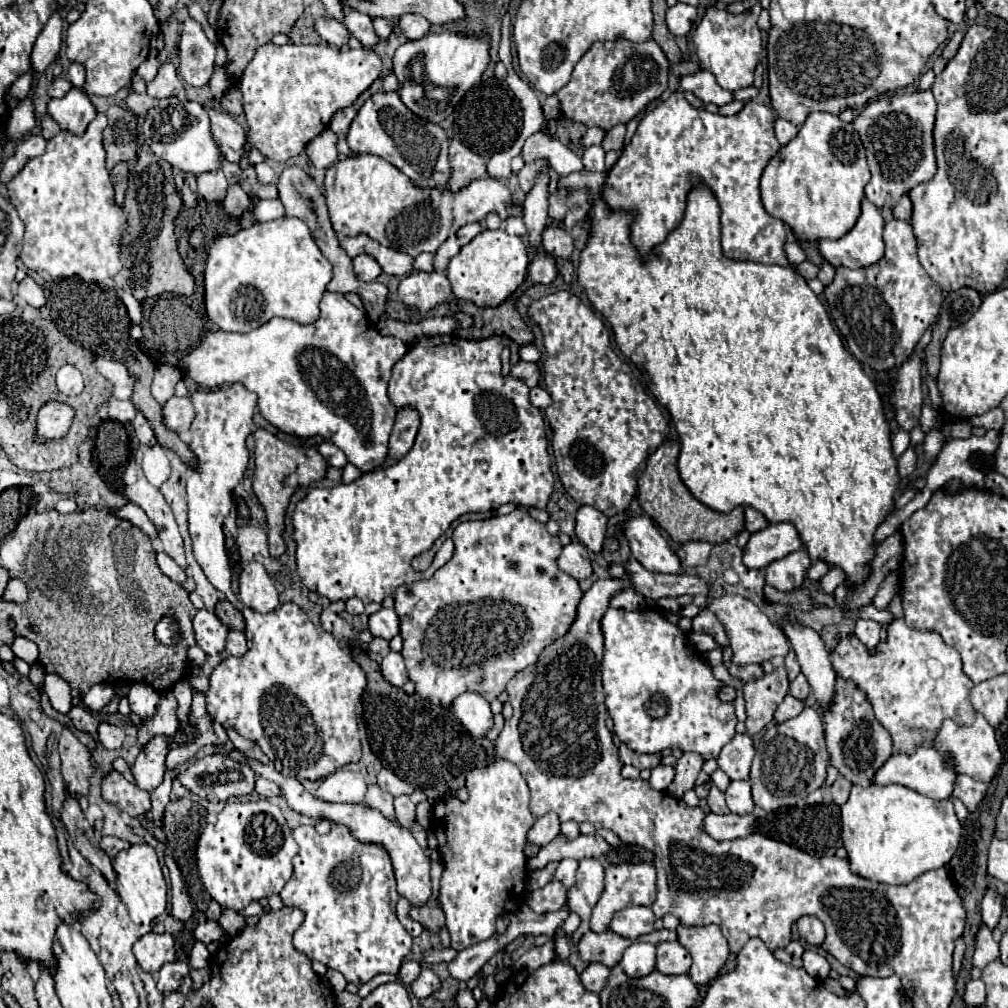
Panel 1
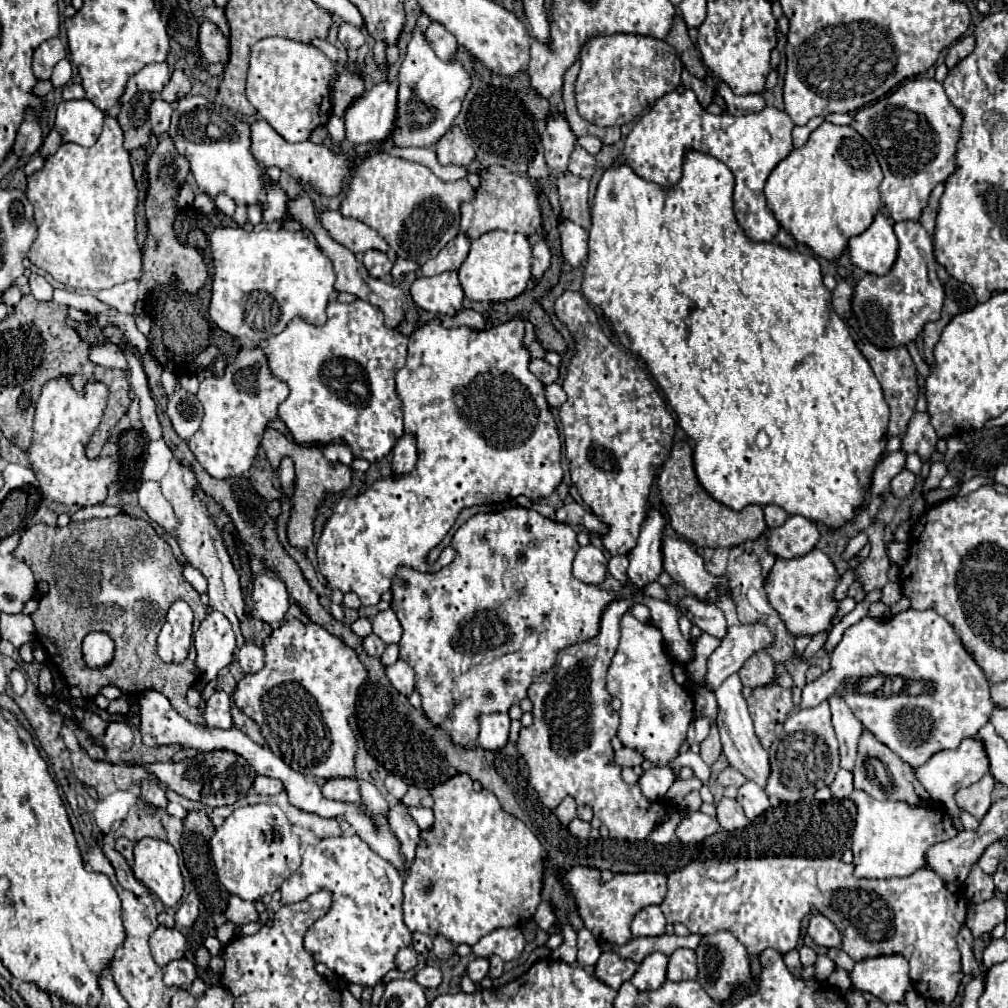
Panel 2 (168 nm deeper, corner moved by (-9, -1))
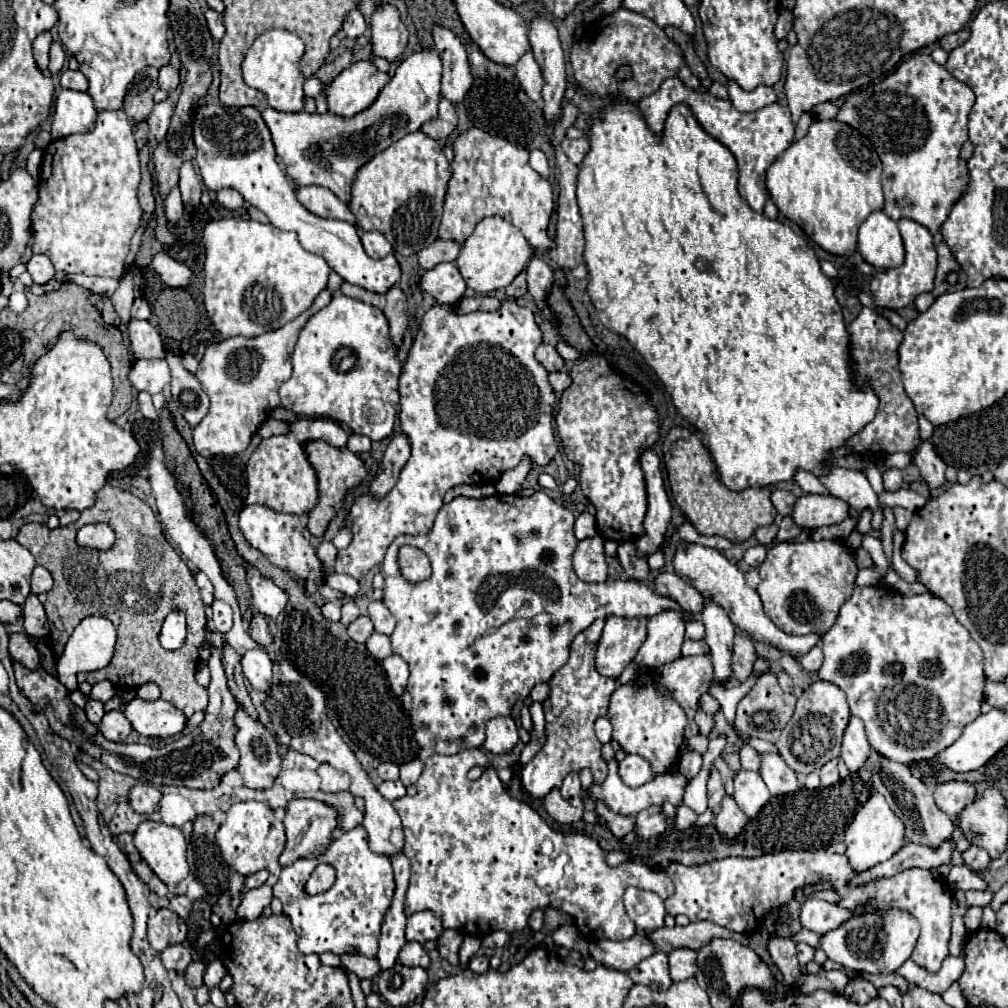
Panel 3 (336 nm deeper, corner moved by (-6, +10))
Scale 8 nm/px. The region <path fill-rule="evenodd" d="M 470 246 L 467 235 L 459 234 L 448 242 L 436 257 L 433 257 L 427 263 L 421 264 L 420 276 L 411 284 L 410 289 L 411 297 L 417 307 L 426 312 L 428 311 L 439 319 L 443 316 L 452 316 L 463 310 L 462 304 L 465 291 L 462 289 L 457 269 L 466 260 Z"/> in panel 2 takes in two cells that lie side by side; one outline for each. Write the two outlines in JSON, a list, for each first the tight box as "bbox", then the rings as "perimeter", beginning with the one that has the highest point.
[{"bbox":[420,234,470,277],"perimeter":[[[466,234],[457,235],[440,250],[436,257],[433,257],[427,263],[421,264],[420,275],[433,277],[440,273],[459,269],[463,261],[466,260],[470,246]]]},{"bbox":[411,270,465,319],"perimeter":[[[457,270],[433,277],[420,275],[411,285],[411,297],[417,307],[439,319],[463,310],[465,291],[462,289]]]}]

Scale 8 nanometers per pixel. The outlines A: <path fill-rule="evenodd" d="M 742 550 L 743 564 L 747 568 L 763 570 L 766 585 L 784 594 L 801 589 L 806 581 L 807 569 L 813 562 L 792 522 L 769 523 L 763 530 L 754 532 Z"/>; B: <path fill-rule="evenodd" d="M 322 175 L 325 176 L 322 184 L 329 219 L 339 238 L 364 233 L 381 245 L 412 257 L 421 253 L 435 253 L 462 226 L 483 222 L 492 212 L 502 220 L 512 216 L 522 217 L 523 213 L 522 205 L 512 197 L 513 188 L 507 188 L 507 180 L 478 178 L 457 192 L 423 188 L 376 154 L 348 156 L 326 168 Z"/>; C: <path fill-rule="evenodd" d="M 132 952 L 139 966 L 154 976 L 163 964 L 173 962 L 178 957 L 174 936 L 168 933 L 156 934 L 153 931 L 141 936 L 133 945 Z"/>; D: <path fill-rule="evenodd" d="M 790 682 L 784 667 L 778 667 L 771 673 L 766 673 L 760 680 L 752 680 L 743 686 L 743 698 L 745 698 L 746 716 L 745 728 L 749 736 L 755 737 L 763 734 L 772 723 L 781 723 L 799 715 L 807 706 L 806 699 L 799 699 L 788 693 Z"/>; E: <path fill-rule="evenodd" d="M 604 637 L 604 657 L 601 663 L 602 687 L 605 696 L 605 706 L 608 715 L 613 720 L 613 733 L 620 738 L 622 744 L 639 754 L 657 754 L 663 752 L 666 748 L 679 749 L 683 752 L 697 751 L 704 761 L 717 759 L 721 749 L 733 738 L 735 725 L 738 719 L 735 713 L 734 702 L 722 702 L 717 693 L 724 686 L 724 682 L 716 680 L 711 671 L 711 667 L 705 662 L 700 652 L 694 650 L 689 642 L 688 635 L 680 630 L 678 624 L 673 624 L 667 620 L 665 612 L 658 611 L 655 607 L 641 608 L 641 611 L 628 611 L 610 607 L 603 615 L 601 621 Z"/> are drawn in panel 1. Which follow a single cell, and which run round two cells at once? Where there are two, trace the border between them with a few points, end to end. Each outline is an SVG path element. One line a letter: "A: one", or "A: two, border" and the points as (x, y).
A: two, border (803, 548), (791, 551), (783, 557), (771, 561), (762, 569)
B: one
C: one
D: two, border (788, 693), (775, 708), (774, 722)
E: one

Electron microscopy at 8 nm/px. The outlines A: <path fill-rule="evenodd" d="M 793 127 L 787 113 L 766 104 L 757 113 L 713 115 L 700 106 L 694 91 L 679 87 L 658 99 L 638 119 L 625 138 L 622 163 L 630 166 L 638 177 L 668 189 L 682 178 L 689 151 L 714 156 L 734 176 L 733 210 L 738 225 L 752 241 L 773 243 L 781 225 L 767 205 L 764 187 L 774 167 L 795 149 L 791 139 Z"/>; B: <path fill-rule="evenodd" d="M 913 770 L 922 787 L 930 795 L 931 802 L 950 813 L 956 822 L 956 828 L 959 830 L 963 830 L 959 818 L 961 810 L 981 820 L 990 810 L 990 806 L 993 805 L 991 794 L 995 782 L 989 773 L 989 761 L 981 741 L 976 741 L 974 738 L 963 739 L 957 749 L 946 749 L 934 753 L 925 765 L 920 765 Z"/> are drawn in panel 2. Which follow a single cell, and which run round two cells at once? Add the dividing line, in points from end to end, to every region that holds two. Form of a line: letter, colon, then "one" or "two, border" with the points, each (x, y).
A: one
B: two, border (988, 772), (975, 782), (963, 786), (955, 793), (955, 803), (961, 809)

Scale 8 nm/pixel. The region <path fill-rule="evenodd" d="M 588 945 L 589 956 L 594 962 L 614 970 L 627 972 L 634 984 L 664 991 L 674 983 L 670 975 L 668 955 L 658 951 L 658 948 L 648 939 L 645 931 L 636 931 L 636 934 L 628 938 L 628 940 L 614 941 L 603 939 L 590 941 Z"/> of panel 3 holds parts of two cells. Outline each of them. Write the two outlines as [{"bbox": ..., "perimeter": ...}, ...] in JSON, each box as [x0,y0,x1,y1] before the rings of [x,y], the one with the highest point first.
[{"bbox":[589,931,658,973],"perimeter":[[[636,931],[636,934],[628,940],[597,940],[589,942],[589,956],[598,963],[598,965],[608,966],[614,970],[622,970],[622,972],[629,973],[636,964],[639,964],[641,960],[652,956],[658,951],[658,948],[648,939],[648,935],[645,931]]]},{"bbox":[628,951,674,991],"perimeter":[[[660,951],[641,960],[629,970],[628,975],[634,984],[647,986],[653,990],[664,991],[674,983],[670,975],[668,955]]]}]

